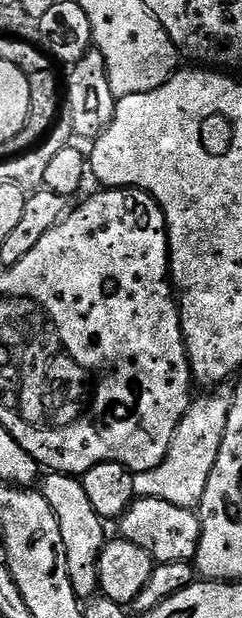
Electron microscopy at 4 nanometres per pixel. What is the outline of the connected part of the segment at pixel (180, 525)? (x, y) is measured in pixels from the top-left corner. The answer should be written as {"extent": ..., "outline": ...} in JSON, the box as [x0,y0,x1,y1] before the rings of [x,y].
{"extent":[119,497,201,564],"outline":[[[137,497],[127,512],[119,518],[120,536],[126,541],[143,547],[156,564],[192,562],[199,551],[201,519],[194,510],[175,507],[163,499]]]}

